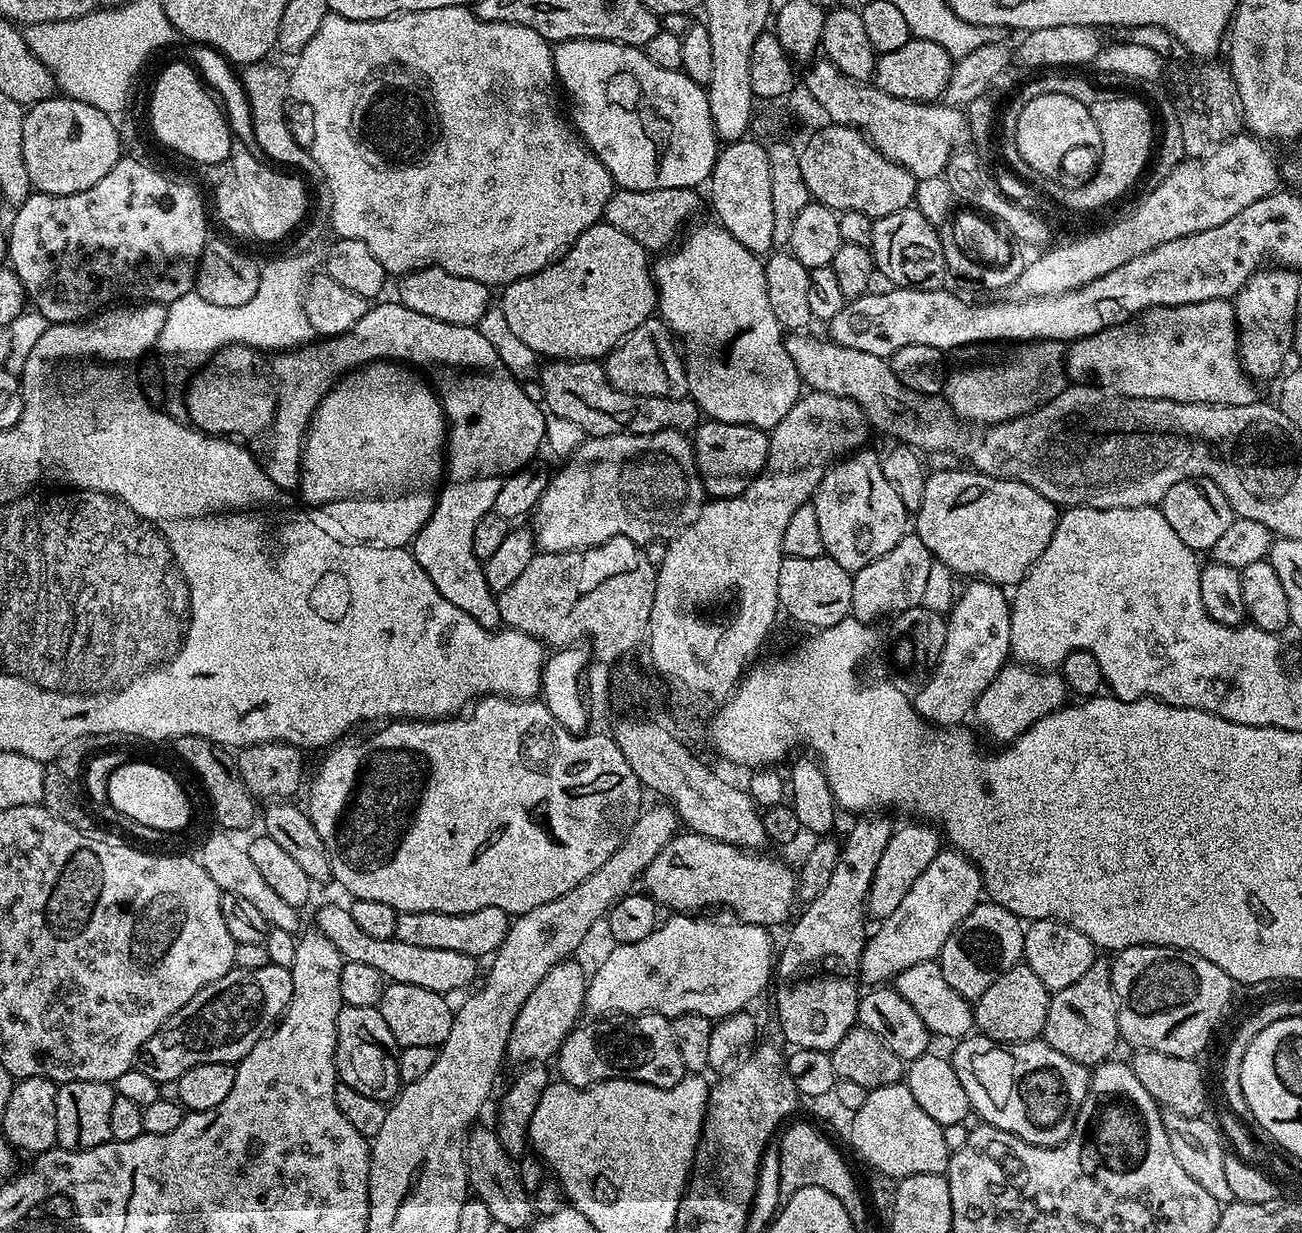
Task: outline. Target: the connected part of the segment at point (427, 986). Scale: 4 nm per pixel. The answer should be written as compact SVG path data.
M343 903L324 904L316 912L315 927L338 949L344 960L366 962L384 975L385 981L394 984L422 986L422 990L434 990L441 994L464 988L476 976L477 957L467 956L458 950L430 950L430 946L410 946L395 938L370 938L370 934L358 930L350 910Z

